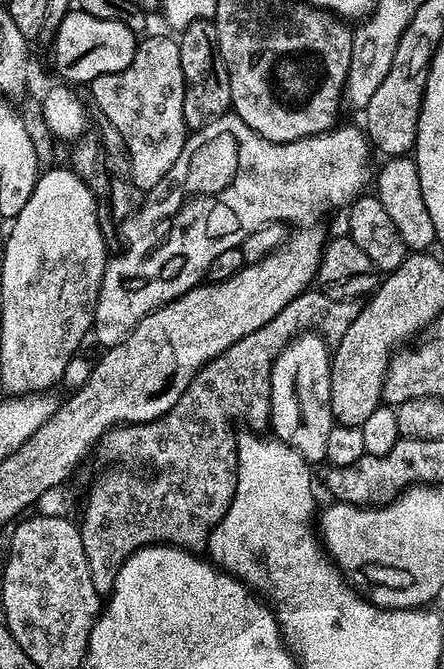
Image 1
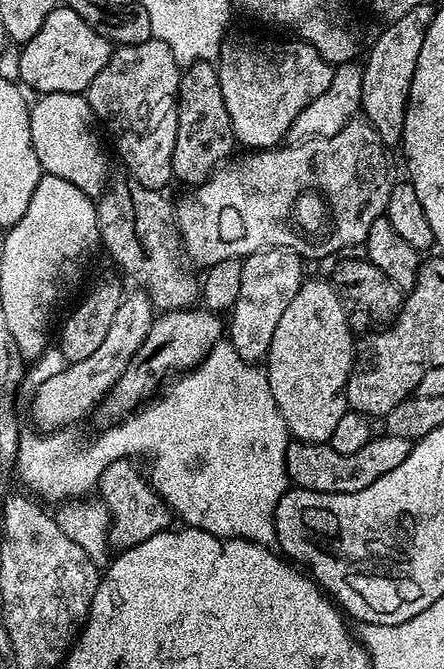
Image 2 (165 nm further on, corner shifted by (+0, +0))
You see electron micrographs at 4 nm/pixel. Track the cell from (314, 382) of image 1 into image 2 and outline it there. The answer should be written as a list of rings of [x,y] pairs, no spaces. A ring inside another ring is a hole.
[[[305,279],[300,285],[298,294],[286,306],[278,327],[274,329],[274,338],[270,342],[270,350],[266,357],[266,371],[270,382],[270,394],[274,394],[274,402],[286,422],[289,433],[296,440],[304,440],[307,444],[326,444],[330,434],[334,434],[342,414],[349,411],[345,388],[348,385],[348,374],[352,370],[354,359],[354,329],[350,323],[350,313],[336,285],[324,280]]]

